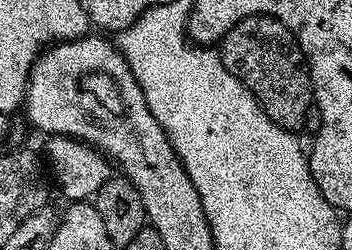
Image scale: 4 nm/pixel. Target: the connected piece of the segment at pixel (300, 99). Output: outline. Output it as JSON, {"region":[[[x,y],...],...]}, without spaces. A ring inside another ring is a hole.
{"region":[[[248,16],[243,18],[235,27],[219,42],[219,55],[223,66],[239,78],[253,92],[253,97],[259,102],[259,106],[281,128],[297,130],[307,120],[307,110],[314,107],[313,83],[309,77],[309,65],[303,62],[301,47],[293,32],[283,22],[276,20],[274,16]]]}

